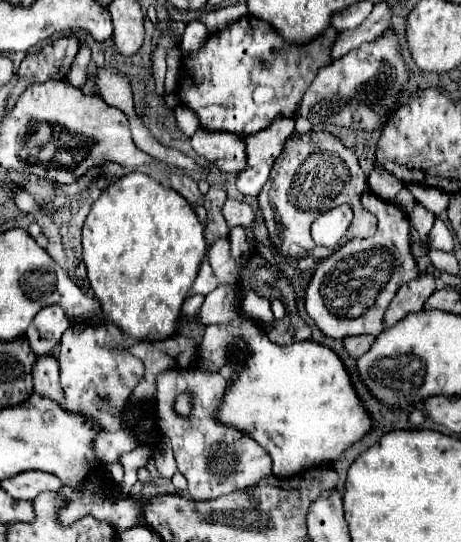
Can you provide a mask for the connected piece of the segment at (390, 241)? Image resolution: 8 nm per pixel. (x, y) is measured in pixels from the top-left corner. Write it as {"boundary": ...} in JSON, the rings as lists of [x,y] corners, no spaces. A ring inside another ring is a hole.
{"boundary":[[[370,191],[362,193],[362,207],[376,215],[376,233],[368,239],[350,239],[334,255],[322,261],[306,291],[306,313],[324,335],[334,339],[382,333],[382,313],[386,311],[386,305],[404,283],[420,275],[410,253],[410,223],[402,209],[396,203],[382,201]],[[374,199],[378,199],[378,203]]]}

